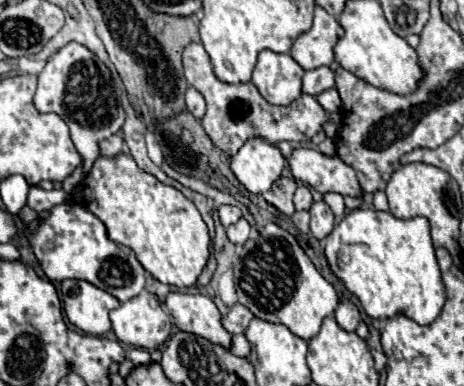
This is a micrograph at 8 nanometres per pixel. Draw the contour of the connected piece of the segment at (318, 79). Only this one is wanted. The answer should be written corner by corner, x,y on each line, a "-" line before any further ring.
320,66
316,70
308,70
302,80
302,92
310,96
318,96
320,92
334,88
334,70
328,66

